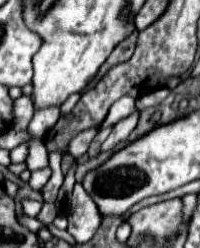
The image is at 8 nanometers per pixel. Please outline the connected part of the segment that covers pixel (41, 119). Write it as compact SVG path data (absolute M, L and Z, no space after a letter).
M48 106L42 110L36 110L32 120L30 120L30 134L32 136L44 136L60 118L60 108L58 106Z

